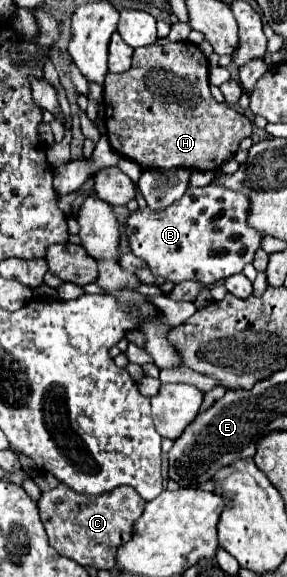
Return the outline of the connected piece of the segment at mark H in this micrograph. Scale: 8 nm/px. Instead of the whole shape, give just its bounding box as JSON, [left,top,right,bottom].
[104,41,254,171]

